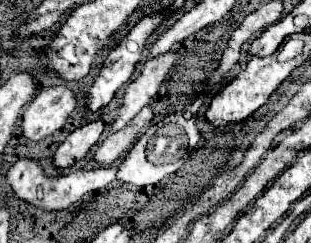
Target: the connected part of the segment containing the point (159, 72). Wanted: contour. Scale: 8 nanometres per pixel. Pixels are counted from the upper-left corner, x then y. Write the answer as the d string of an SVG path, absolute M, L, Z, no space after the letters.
M165 52L153 60L145 60L137 78L133 78L123 90L123 106L115 116L111 132L121 130L129 120L137 116L137 112L151 102L151 98L159 92L159 86L167 78L169 70L175 66L177 54Z

